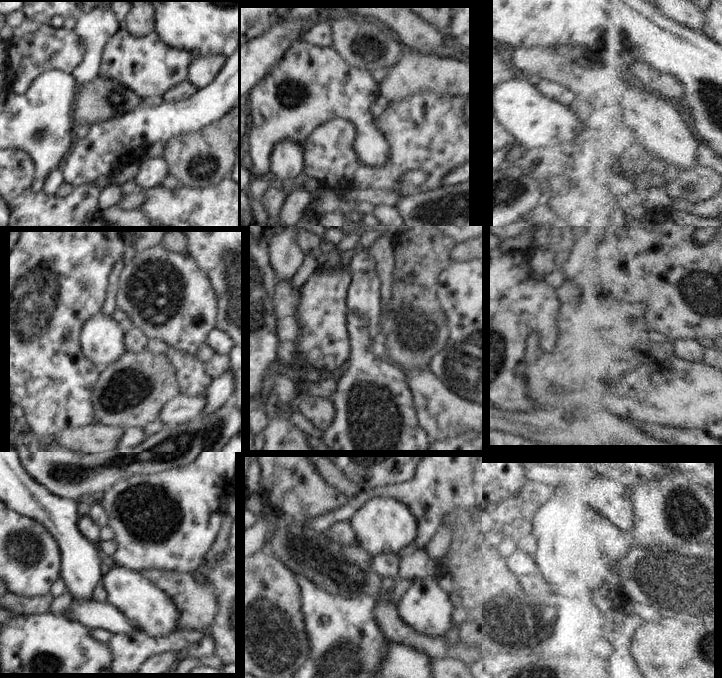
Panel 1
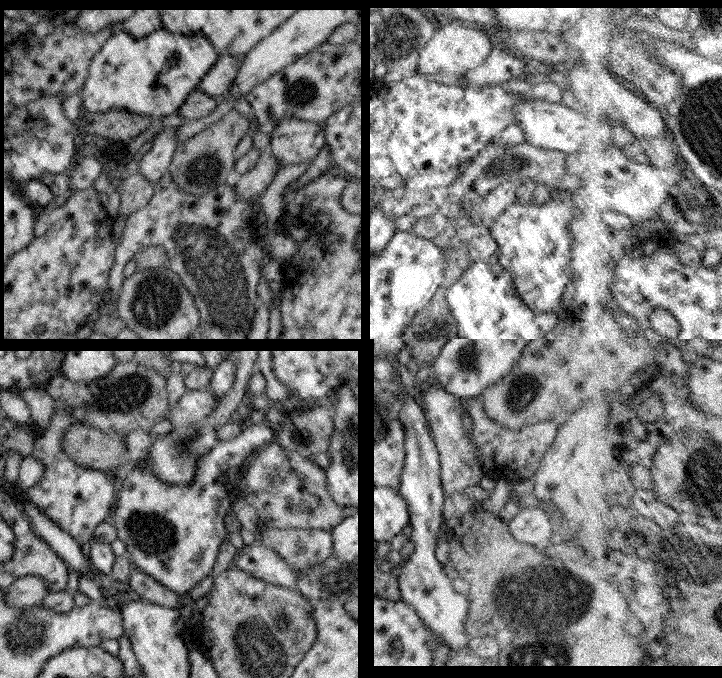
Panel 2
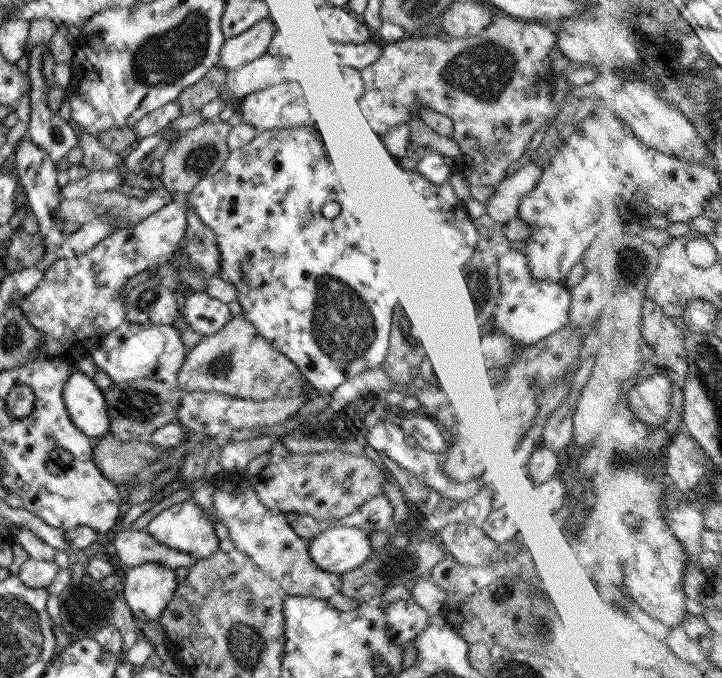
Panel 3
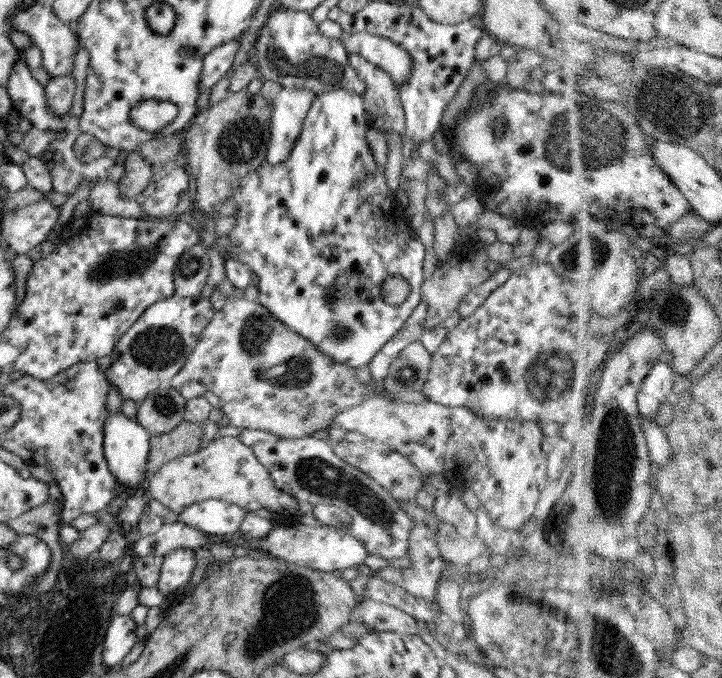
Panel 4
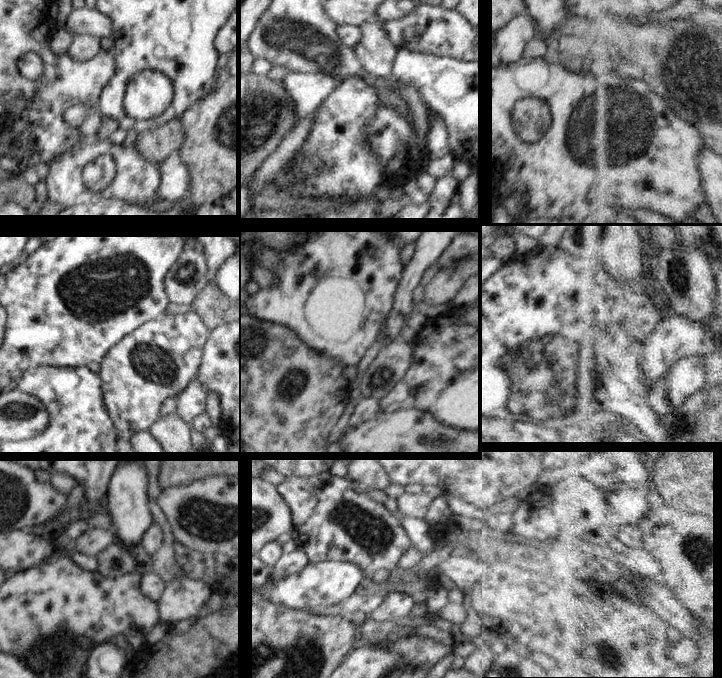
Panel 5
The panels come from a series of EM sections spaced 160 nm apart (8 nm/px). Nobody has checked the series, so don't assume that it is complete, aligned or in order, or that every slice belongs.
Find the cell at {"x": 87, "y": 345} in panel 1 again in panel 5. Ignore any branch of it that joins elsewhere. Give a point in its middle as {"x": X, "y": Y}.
{"x": 128, "y": 499}

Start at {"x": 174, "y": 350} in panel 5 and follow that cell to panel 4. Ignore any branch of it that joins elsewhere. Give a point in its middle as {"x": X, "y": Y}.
{"x": 154, "y": 351}

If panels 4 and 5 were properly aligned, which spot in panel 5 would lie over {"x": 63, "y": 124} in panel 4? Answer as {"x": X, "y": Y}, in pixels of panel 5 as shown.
{"x": 66, "y": 108}

